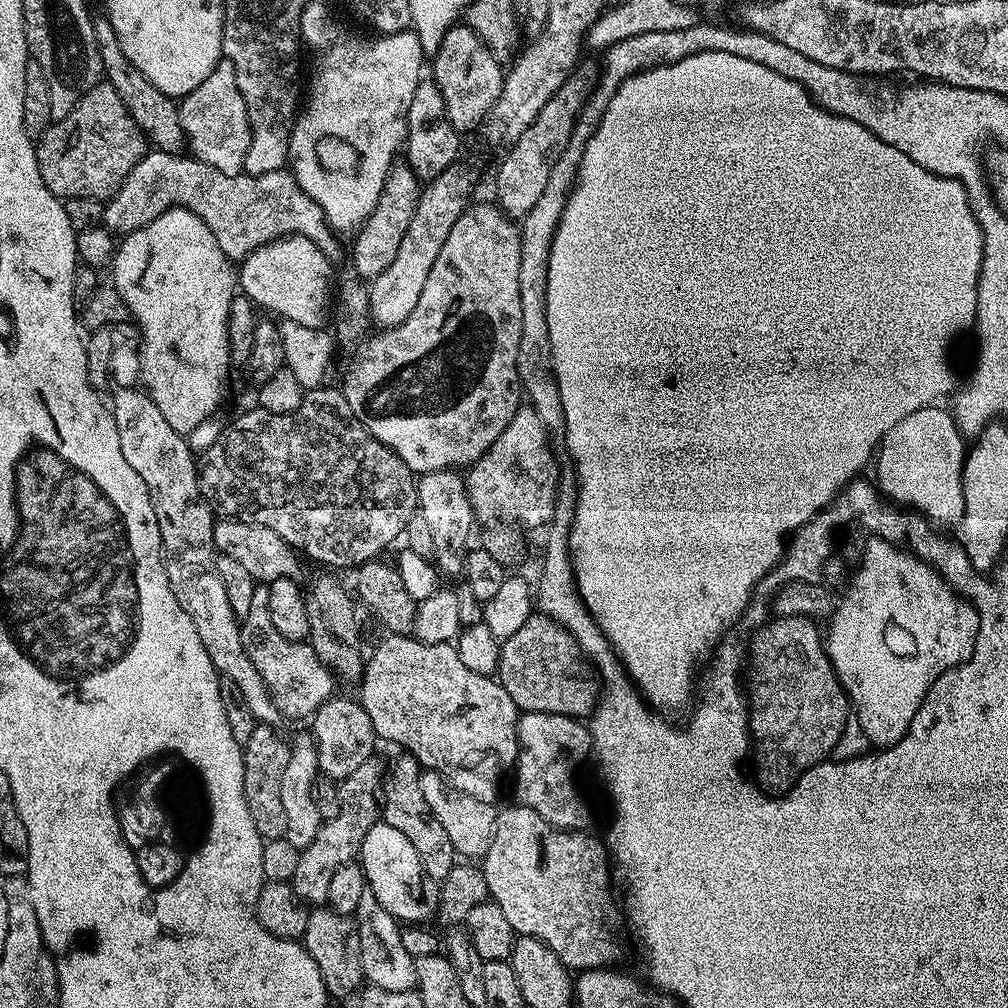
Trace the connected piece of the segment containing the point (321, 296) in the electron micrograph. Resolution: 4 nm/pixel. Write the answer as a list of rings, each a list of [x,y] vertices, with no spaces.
[[[305,236],[271,240],[244,257],[238,268],[238,288],[257,309],[265,308],[265,313],[293,320],[298,326],[324,328],[324,315],[328,312],[328,260],[325,252]]]

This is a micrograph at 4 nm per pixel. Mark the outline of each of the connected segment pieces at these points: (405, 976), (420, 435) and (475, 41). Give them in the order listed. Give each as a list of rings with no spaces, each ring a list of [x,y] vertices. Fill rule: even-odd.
[[[365,890],[354,919],[360,926],[360,957],[365,981],[373,988],[391,992],[411,992],[416,988],[416,962],[402,944],[401,925],[384,909],[374,894]]]
[[[495,203],[476,204],[465,208],[464,213],[454,222],[454,230],[450,230],[446,243],[438,253],[438,259],[430,270],[430,278],[426,278],[426,286],[422,286],[422,295],[418,297],[418,306],[408,315],[397,328],[385,328],[373,340],[368,340],[356,352],[356,357],[348,364],[348,373],[344,376],[342,391],[350,402],[350,410],[362,422],[362,426],[378,442],[382,442],[414,474],[425,472],[443,472],[445,470],[464,470],[476,463],[486,450],[494,444],[498,434],[510,426],[510,418],[522,406],[522,385],[518,374],[518,350],[522,338],[522,298],[518,286],[518,266],[520,265],[520,228],[513,218],[507,215]]]
[[[460,22],[442,38],[442,46],[438,46],[431,57],[430,68],[431,64],[430,76],[436,81],[438,90],[442,90],[449,122],[461,134],[467,134],[471,128],[479,129],[502,94],[506,72],[501,61],[496,60],[492,51],[476,37],[473,28]]]

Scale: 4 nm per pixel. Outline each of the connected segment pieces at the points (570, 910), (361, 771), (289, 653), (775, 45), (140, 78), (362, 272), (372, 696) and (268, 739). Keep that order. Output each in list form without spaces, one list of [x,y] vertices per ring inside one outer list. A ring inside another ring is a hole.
[[[523,806],[500,808],[496,833],[482,867],[491,903],[502,906],[510,926],[522,936],[538,938],[569,970],[587,970],[611,965],[616,948],[604,929],[604,891],[608,888],[610,852],[603,843],[583,831],[556,828],[534,810]]]
[[[374,754],[370,758],[366,758],[366,762],[362,762],[362,766],[358,766],[358,770],[354,770],[354,774],[350,774],[344,780],[339,781],[342,810],[338,810],[338,815],[335,818],[323,821],[318,834],[314,834],[314,842],[310,842],[310,846],[300,852],[300,861],[298,867],[294,870],[294,878],[290,882],[297,900],[308,906],[323,905],[330,894],[330,882],[334,879],[334,873],[338,870],[338,866],[351,864],[359,857],[362,838],[366,838],[370,826],[377,824],[382,816],[382,793],[385,775],[385,761],[380,761],[379,755]]]
[[[258,586],[254,590],[254,599],[250,602],[250,614],[242,618],[240,633],[242,646],[250,662],[254,662],[254,670],[262,674],[262,682],[266,682],[274,706],[278,706],[285,721],[300,720],[303,716],[311,717],[323,706],[325,700],[333,699],[334,677],[328,667],[316,659],[311,643],[282,638],[282,634],[274,630],[274,622],[270,622],[267,587]]]
[[[698,22],[693,28],[686,30],[644,33],[626,38],[603,53],[604,73],[601,74],[595,88],[599,92],[612,92],[612,88],[618,90],[622,82],[626,82],[631,76],[636,76],[646,68],[655,68],[657,64],[682,62],[682,58],[690,58],[694,54],[717,52],[734,54],[734,58],[746,58],[749,62],[758,62],[758,66],[770,66],[774,74],[782,74],[782,78],[798,82],[798,86],[805,88],[809,96],[817,102],[822,98],[828,98],[828,90],[834,86],[830,82],[830,66],[822,66],[822,62],[814,62],[806,58],[806,54],[798,54],[798,50],[790,50],[790,46],[782,46],[782,42],[763,36],[760,32],[743,31],[735,32],[732,28],[719,28],[716,24]]]
[[[100,14],[93,19],[94,38],[100,43],[100,61],[104,67],[102,76],[107,83],[118,90],[118,98],[126,106],[126,110],[134,118],[134,122],[145,137],[159,151],[183,153],[186,148],[182,122],[180,121],[180,106],[173,97],[162,94],[158,86],[154,86],[142,74],[142,70],[135,68],[122,54],[118,34],[114,34],[114,26],[110,26],[107,15]]]
[[[393,163],[388,172],[386,182],[382,186],[382,194],[378,198],[378,206],[368,215],[368,221],[355,235],[356,245],[352,248],[352,264],[361,281],[371,282],[376,279],[390,262],[394,262],[394,254],[398,254],[398,246],[402,246],[402,238],[406,238],[406,230],[410,226],[410,218],[414,218],[416,203],[420,201],[422,182],[412,173],[407,163]]]
[[[388,634],[385,640],[367,657],[364,674],[358,681],[358,699],[370,714],[377,737],[381,741],[401,744],[403,751],[413,756],[421,769],[439,772],[451,787],[470,794],[482,802],[495,805],[496,795],[504,775],[516,766],[516,756],[520,753],[518,742],[518,722],[520,709],[506,694],[499,679],[482,674],[474,674],[458,658],[455,647],[447,644],[427,644],[411,635]]]
[[[257,723],[254,734],[250,734],[250,742],[243,744],[244,749],[244,793],[246,806],[250,810],[250,818],[254,818],[254,826],[264,841],[282,839],[286,834],[286,814],[282,811],[282,773],[286,770],[286,762],[290,762],[288,753],[290,744],[280,737],[281,733],[267,724]]]

